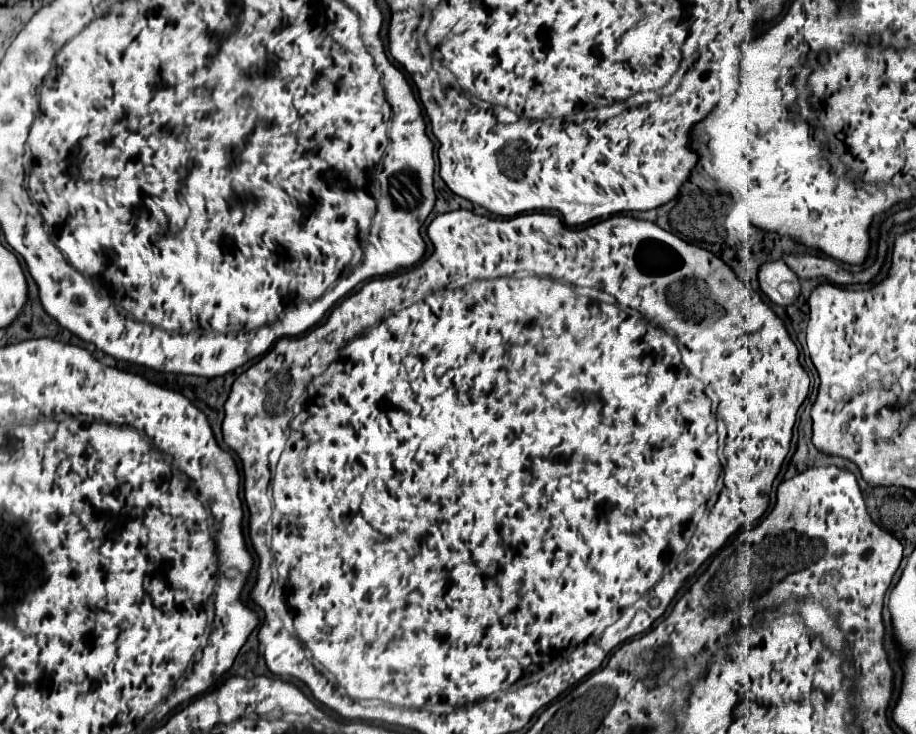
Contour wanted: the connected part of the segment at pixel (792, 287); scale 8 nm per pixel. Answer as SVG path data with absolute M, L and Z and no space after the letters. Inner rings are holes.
M783 259L765 263L759 269L759 287L773 303L781 307L789 307L801 295L799 277L787 267Z

